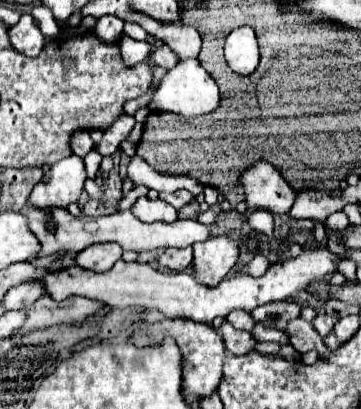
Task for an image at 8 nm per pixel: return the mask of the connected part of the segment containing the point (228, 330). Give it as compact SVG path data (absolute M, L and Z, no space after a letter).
M228 320L222 324L222 338L224 338L224 344L226 344L226 350L234 356L242 356L242 354L248 354L254 350L256 342L254 338L244 332L244 330L236 330Z

